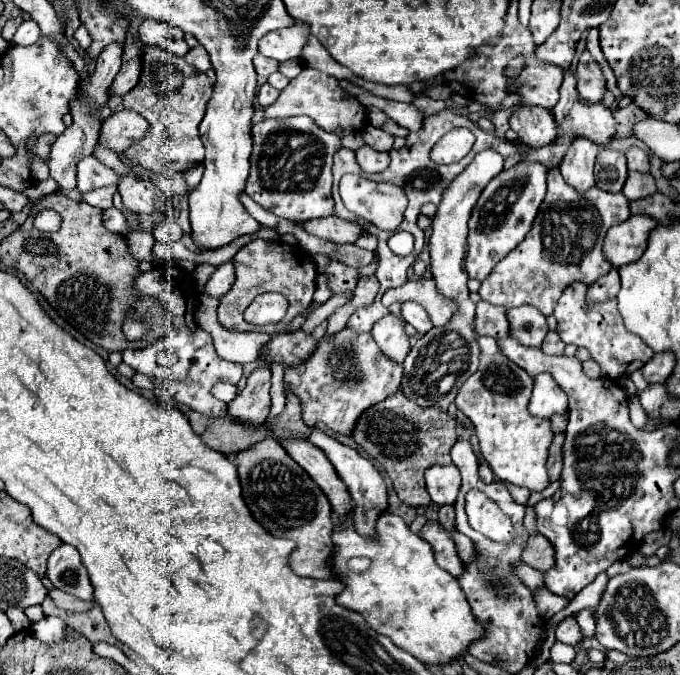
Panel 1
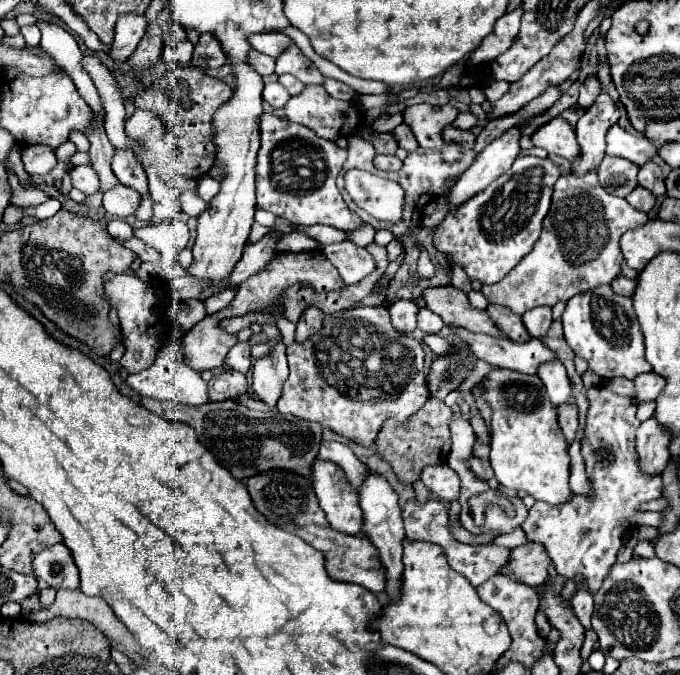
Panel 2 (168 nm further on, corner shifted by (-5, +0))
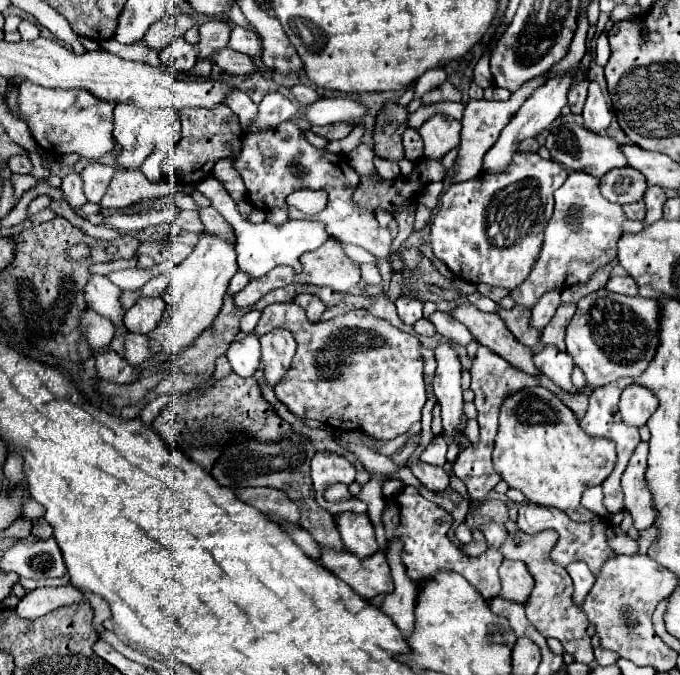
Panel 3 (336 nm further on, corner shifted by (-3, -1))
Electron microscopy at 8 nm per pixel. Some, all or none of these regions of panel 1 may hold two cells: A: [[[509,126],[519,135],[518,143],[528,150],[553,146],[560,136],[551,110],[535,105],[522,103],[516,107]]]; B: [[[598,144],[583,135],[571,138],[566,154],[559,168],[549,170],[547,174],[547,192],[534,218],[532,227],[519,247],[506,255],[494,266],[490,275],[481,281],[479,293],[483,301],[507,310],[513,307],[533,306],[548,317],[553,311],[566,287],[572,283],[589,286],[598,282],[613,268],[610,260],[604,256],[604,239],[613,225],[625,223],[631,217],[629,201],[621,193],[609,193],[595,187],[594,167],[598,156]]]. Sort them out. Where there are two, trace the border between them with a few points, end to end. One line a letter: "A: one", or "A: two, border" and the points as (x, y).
A: one
B: two, border (559, 168), (561, 176), (579, 191), (583, 191), (590, 186), (594, 187)

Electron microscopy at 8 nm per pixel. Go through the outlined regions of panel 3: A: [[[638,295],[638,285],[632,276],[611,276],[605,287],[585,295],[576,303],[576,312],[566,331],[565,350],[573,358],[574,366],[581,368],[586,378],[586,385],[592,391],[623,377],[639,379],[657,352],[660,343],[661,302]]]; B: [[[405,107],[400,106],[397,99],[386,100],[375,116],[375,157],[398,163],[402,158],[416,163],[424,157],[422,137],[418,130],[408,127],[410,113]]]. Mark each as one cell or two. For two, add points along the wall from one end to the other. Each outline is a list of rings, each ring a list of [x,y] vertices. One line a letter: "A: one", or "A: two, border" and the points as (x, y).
A: two, border (603, 287), (616, 293), (630, 296), (637, 295)
B: two, border (408, 127), (401, 134), (405, 157)

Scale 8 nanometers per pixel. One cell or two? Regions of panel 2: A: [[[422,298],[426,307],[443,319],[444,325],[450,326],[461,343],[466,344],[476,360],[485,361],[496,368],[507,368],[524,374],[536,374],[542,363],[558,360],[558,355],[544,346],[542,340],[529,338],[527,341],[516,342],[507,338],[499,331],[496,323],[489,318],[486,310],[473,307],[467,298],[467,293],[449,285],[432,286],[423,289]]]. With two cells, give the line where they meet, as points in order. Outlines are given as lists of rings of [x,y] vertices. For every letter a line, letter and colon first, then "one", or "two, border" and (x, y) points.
A: two, border (451, 327), (455, 325), (471, 332), (501, 335)

